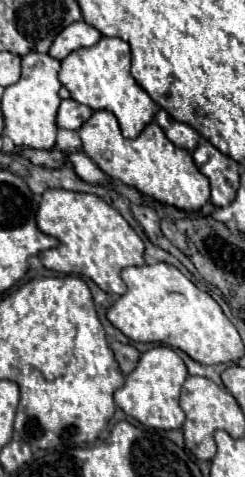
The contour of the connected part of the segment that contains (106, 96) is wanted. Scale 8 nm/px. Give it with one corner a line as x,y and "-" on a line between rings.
102,38
92,48
80,48
68,54
62,62
60,82
68,88
72,98
92,110
108,110
118,118
122,136
136,138
152,120
158,106
138,86
130,74
130,46
120,38

